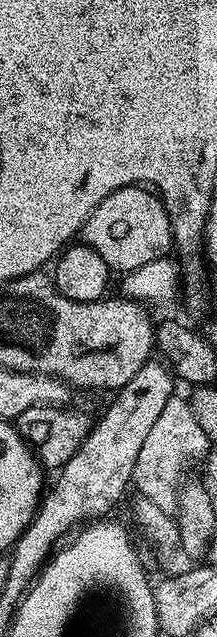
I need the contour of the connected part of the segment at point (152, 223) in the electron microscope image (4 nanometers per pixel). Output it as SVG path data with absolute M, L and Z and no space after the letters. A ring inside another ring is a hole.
M147 186L113 190L83 223L81 240L97 250L115 274L126 274L154 260L162 260L173 248L167 207Z

